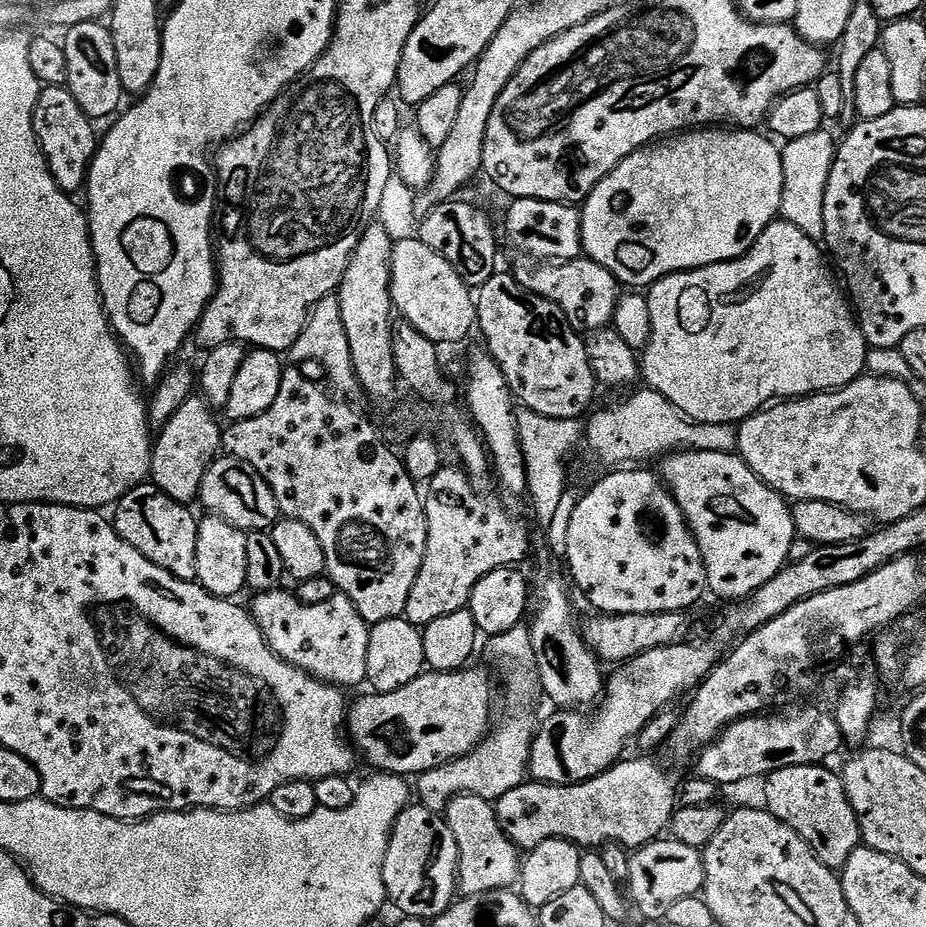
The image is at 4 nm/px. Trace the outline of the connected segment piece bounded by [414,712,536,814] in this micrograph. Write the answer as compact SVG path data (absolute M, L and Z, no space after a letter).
M528 713L508 717L504 726L495 727L470 755L451 760L417 777L414 786L415 793L418 792L417 801L431 812L442 814L456 796L468 795L493 802L500 800L501 796L525 783L535 733L536 721Z

